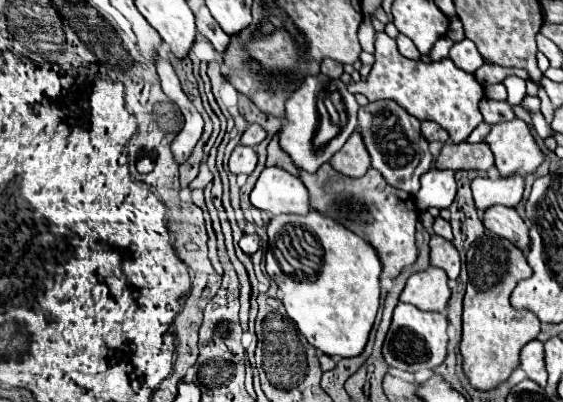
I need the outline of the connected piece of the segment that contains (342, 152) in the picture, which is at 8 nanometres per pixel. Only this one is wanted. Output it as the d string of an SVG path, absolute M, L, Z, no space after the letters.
M355 129L353 135L347 139L347 143L333 155L329 163L333 165L333 169L337 169L343 175L363 177L371 167L371 159L369 159L369 151L365 151L361 131Z

